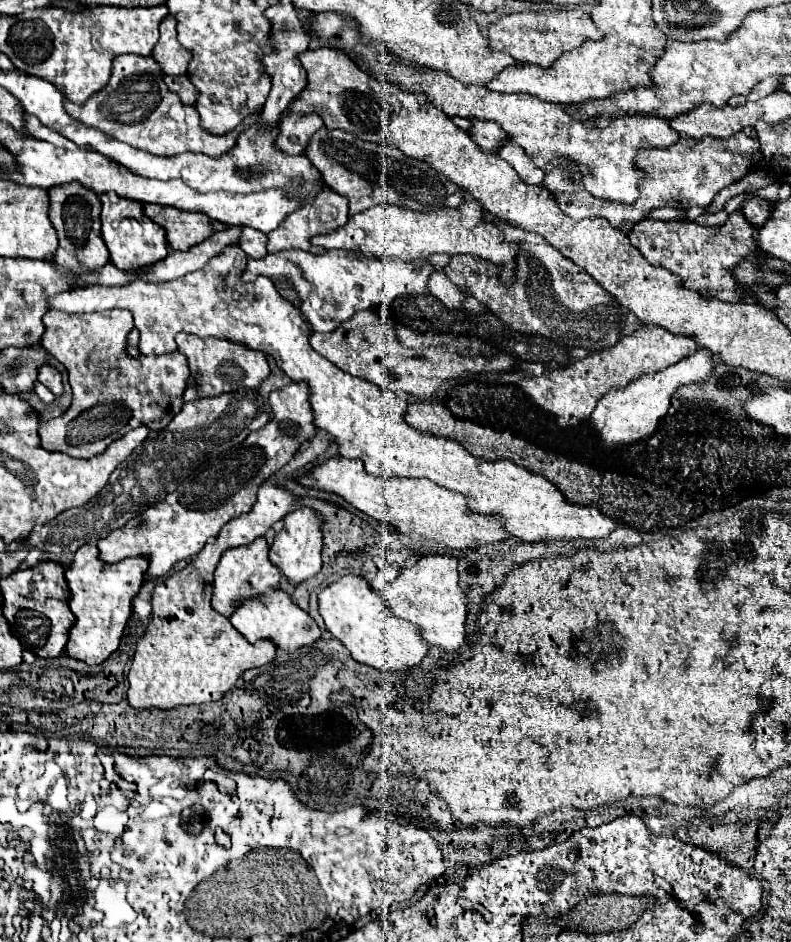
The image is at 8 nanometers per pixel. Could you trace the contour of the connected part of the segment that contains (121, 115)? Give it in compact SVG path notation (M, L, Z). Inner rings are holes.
M120 55L120 57L116 57L114 65L112 65L112 77L100 93L92 95L92 99L88 99L84 103L84 107L76 107L76 105L68 103L68 99L64 99L64 107L70 113L70 117L74 117L74 119L78 117L88 127L100 129L106 135L114 135L122 143L128 143L136 149L148 151L152 155L168 155L168 157L180 155L184 151L220 157L234 147L238 133L246 131L246 127L250 127L254 123L260 123L262 127L266 127L260 121L260 113L258 113L258 115L250 115L250 119L246 123L242 123L242 127L236 127L230 135L216 137L216 135L202 131L202 127L198 123L198 113L194 111L194 108L182 104L177 95L170 93L168 85L162 79L162 69L152 55L146 55L146 57Z

